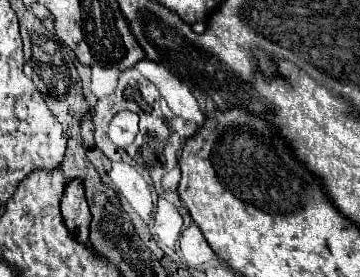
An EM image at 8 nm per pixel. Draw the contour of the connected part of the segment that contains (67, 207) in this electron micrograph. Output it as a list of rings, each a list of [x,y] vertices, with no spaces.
[[[72,180],[66,190],[64,190],[64,196],[62,196],[62,218],[64,218],[64,224],[68,228],[70,234],[74,234],[74,238],[88,246],[92,250],[92,244],[88,240],[88,224],[90,224],[90,210],[88,210],[88,204],[86,204],[86,198],[84,198],[84,186],[80,180]]]

